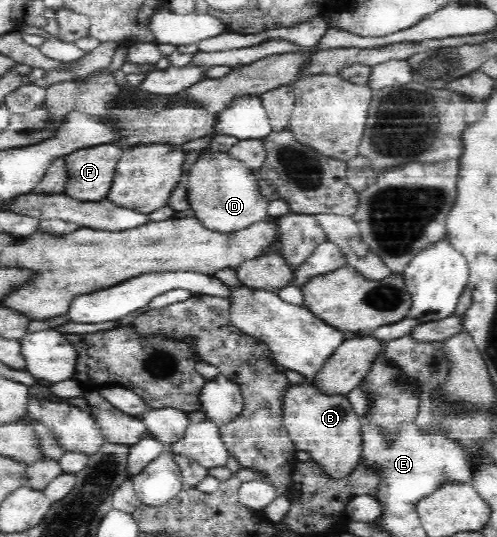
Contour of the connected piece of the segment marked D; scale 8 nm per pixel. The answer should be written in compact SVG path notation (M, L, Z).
M205 151L184 177L192 217L215 232L235 232L264 222L268 202L259 190L255 169L227 153Z

